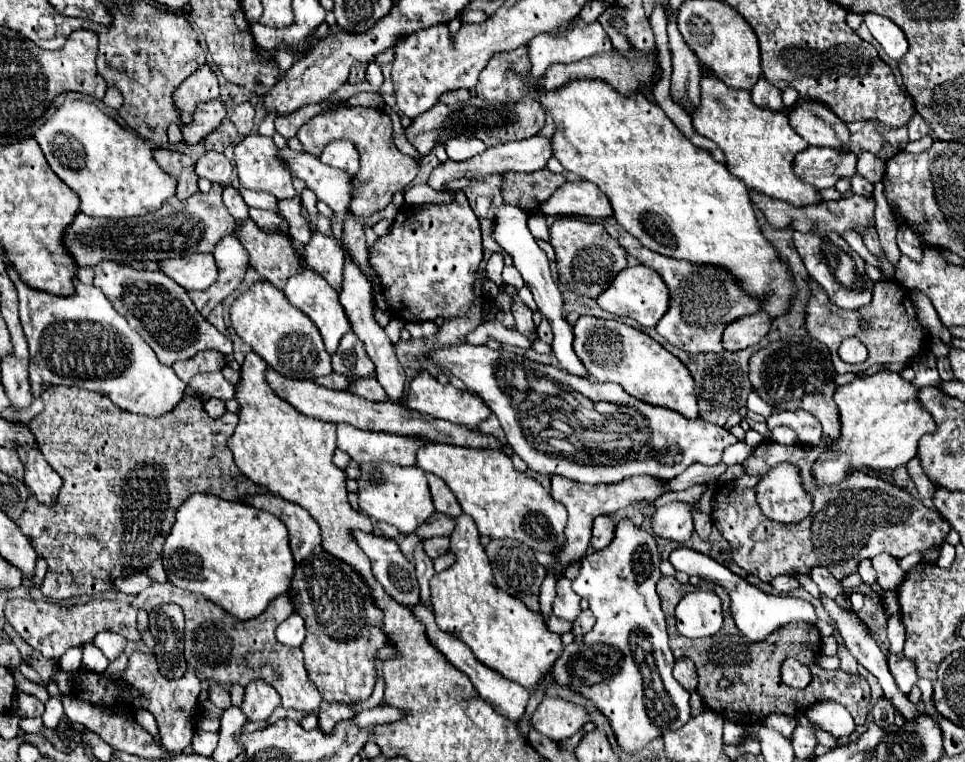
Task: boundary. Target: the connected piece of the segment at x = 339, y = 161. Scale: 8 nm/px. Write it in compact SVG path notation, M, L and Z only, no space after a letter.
M332 141L330 145L326 145L318 159L324 165L346 171L348 175L354 175L358 171L358 153L354 153L354 145L350 145L348 141Z

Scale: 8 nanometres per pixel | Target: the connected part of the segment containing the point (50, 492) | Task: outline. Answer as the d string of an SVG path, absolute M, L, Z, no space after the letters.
M18 445L16 451L26 467L24 483L38 497L38 501L42 501L44 505L52 505L54 497L58 495L58 489L62 485L62 479L48 465L48 461L42 457L42 451L38 447Z

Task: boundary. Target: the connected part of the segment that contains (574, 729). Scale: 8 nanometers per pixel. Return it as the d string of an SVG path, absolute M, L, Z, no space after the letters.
M546 697L532 715L532 727L552 741L562 741L578 733L588 719L590 717L580 705Z

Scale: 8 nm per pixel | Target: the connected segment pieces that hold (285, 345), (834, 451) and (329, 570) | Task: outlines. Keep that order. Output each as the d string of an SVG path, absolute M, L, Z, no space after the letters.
M258 281L250 291L240 295L230 309L234 331L246 341L274 371L290 379L314 379L330 375L330 355L326 353L318 327L300 311L294 309L280 289L268 281Z
M878 371L872 377L854 379L836 389L834 401L840 411L840 437L828 443L830 451L822 453L812 465L816 487L836 485L854 471L880 473L906 465L924 433L934 433L934 421L914 399L916 387L898 373Z
M270 493L254 495L244 503L276 515L288 527L290 549L296 561L288 597L296 613L306 621L308 633L302 651L310 681L318 687L324 701L354 705L356 701L368 699L376 683L376 653L388 643L388 637L382 631L384 613L378 609L364 577L346 561L322 549L320 527L300 505Z

